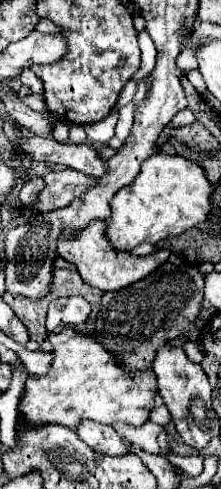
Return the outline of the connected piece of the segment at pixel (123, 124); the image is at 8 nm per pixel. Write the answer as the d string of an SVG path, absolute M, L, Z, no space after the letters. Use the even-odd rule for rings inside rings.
M132 102L126 104L124 108L120 108L120 118L118 118L118 124L116 124L116 136L112 140L108 140L106 146L114 148L114 150L122 148L122 144L126 142L126 138L130 134L130 126L134 122L134 110L136 110L136 106Z

